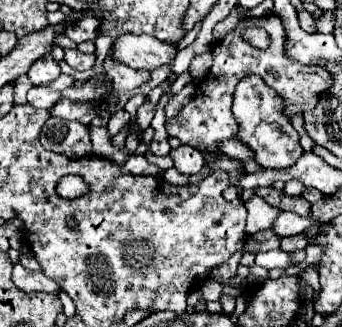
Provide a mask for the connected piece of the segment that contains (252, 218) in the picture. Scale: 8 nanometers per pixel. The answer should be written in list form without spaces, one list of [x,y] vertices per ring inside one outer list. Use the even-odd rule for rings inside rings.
[[[257,194],[245,202],[245,208],[247,208],[247,230],[269,230],[273,228],[273,222],[279,216],[279,210],[275,206],[269,206]]]

